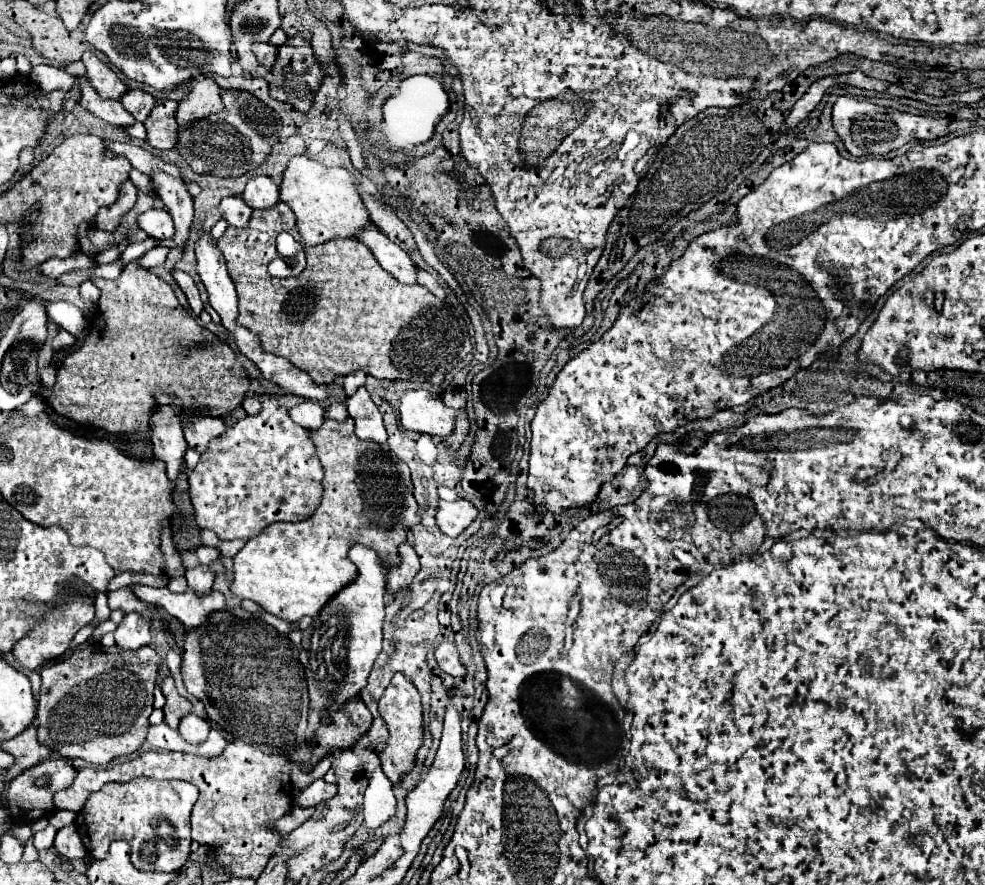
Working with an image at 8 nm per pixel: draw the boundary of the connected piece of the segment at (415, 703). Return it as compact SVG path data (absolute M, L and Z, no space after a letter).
M395 674L383 698L379 700L379 712L389 726L389 746L379 756L381 768L393 784L399 784L403 776L407 776L415 766L417 750L423 744L423 708L421 708L421 696L413 686L413 682L409 682L403 674Z

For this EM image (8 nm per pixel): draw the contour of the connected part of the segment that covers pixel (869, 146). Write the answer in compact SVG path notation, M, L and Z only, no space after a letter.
M839 96L833 106L833 128L839 134L839 138L843 140L845 148L851 156L863 156L863 154L885 156L891 150L897 150L907 142L937 140L937 138L949 134L949 120L913 116L913 114L905 114L905 112L899 112L893 108L883 108L883 106L871 104L867 100L859 102L855 98Z

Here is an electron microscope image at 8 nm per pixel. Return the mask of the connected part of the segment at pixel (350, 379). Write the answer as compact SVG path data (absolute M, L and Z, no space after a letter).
M359 370L351 372L343 380L343 388L345 388L347 396L353 396L357 392L357 388L361 388L361 386L365 386L365 372L359 372Z

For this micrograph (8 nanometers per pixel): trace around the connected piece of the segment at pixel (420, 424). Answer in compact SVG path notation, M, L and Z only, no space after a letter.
M419 388L407 392L401 398L399 416L405 430L445 438L453 434L457 414L455 410L443 404L441 396Z

